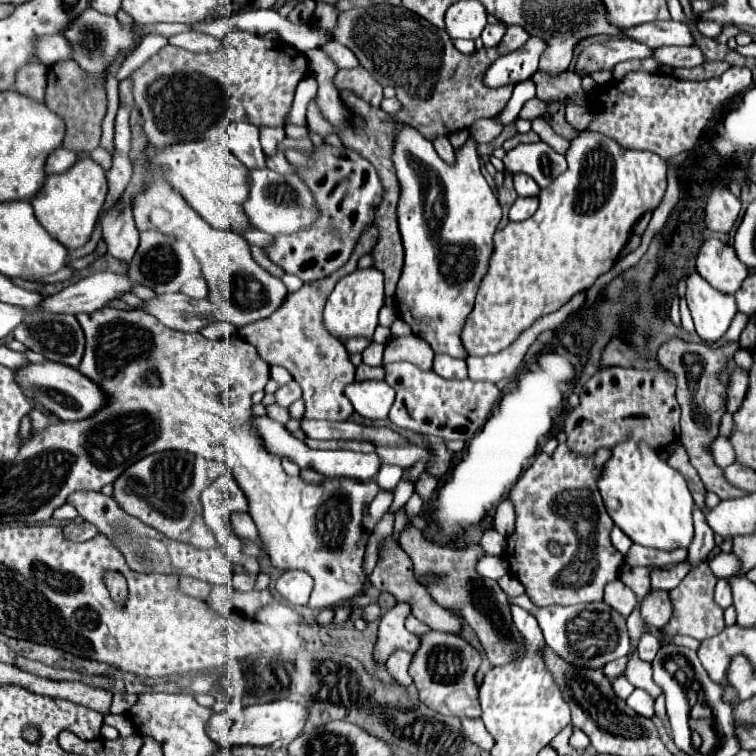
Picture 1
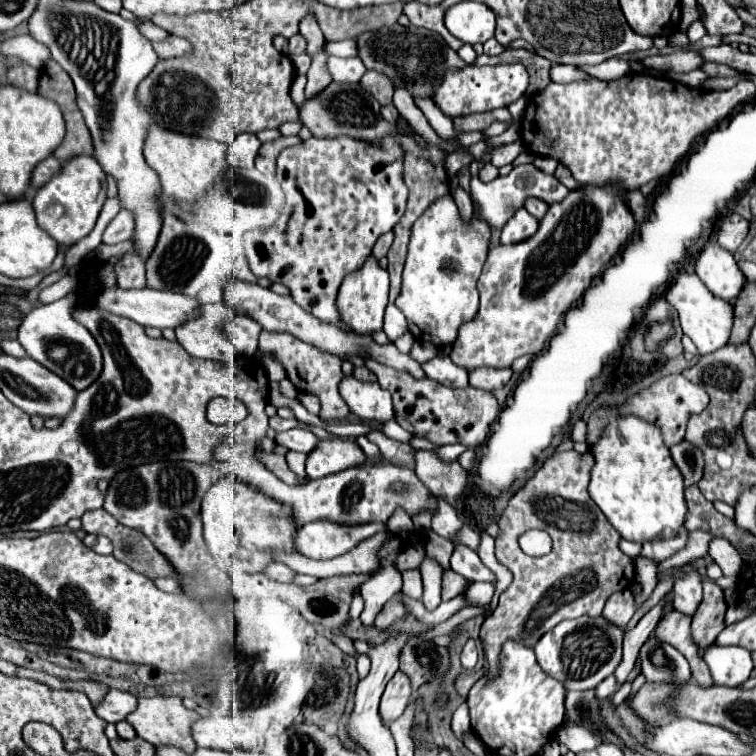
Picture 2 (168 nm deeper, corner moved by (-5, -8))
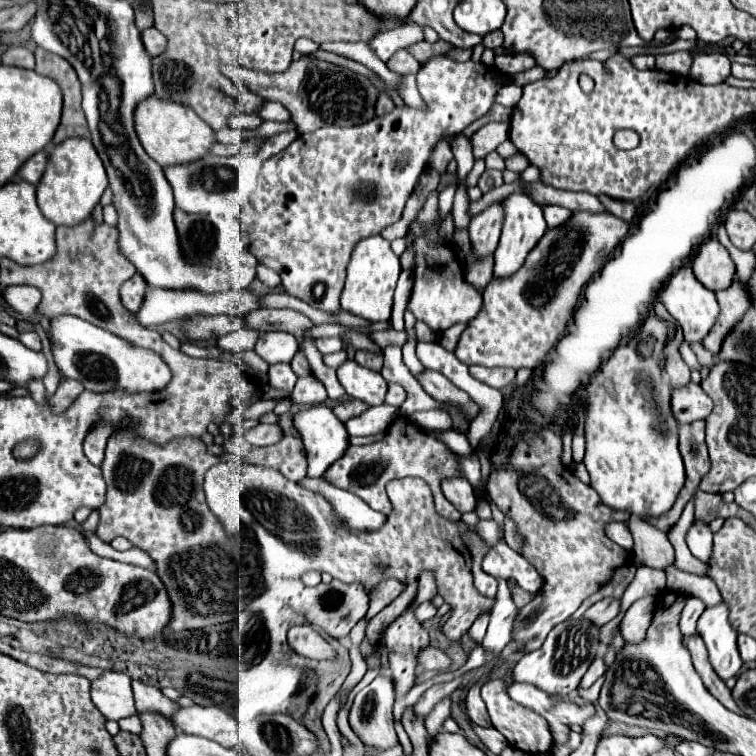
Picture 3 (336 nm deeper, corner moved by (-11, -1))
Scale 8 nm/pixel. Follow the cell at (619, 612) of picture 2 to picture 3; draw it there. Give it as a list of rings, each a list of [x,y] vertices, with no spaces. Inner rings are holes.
[[[603,598],[601,602],[593,604],[583,614],[583,618],[589,620],[591,624],[595,624],[595,626],[603,626],[609,620],[613,620],[617,614],[619,614],[619,600],[615,600],[615,598]]]

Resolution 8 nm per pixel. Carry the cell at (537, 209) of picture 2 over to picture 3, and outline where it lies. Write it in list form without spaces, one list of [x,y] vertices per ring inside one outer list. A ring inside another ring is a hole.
[[[553,204],[543,206],[543,214],[545,214],[545,220],[547,220],[547,228],[549,230],[565,224],[571,218],[571,210],[567,210],[563,206],[553,206]]]

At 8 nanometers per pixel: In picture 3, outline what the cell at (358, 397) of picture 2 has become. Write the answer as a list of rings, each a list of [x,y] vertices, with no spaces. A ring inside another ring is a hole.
[[[345,360],[337,368],[337,378],[351,398],[363,400],[369,406],[383,404],[387,394],[387,382],[379,372],[363,368],[355,360]]]

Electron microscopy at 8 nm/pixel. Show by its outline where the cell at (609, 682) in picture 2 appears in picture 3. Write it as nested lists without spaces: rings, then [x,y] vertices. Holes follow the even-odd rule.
[[[595,656],[593,662],[591,662],[591,668],[587,668],[587,672],[585,672],[583,680],[581,680],[581,686],[589,688],[595,680],[599,680],[603,676],[603,672],[605,672],[605,662],[603,662],[601,656]]]

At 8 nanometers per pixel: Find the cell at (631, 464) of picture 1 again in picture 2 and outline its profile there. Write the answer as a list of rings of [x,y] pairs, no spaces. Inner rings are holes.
[[[633,415],[619,417],[605,429],[601,441],[591,451],[595,455],[595,467],[589,495],[623,539],[645,543],[679,535],[687,515],[685,481],[655,425]]]

